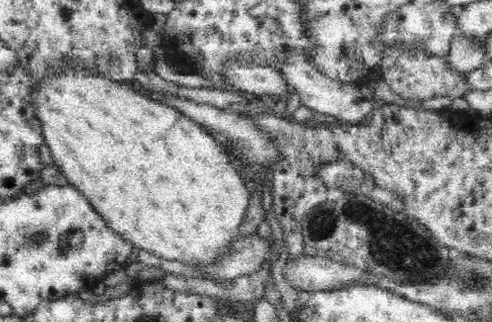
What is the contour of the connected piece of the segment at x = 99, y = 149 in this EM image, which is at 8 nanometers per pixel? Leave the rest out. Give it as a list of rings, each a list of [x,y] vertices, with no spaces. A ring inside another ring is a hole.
[[[81,66],[74,70],[68,70],[60,76],[54,76],[54,78],[40,78],[39,80],[39,107],[36,113],[44,123],[42,133],[46,139],[46,146],[50,148],[52,158],[54,158],[54,165],[64,171],[70,184],[90,199],[94,209],[103,216],[111,230],[118,233],[133,247],[138,247],[169,261],[179,261],[181,264],[185,264],[188,269],[224,261],[233,252],[233,247],[242,239],[242,226],[244,226],[244,218],[248,214],[251,194],[246,182],[240,176],[240,171],[232,166],[224,146],[225,140],[221,136],[215,135],[200,123],[178,113],[175,108],[146,98],[136,86],[128,86],[106,76],[93,76],[87,70],[83,70]]]

